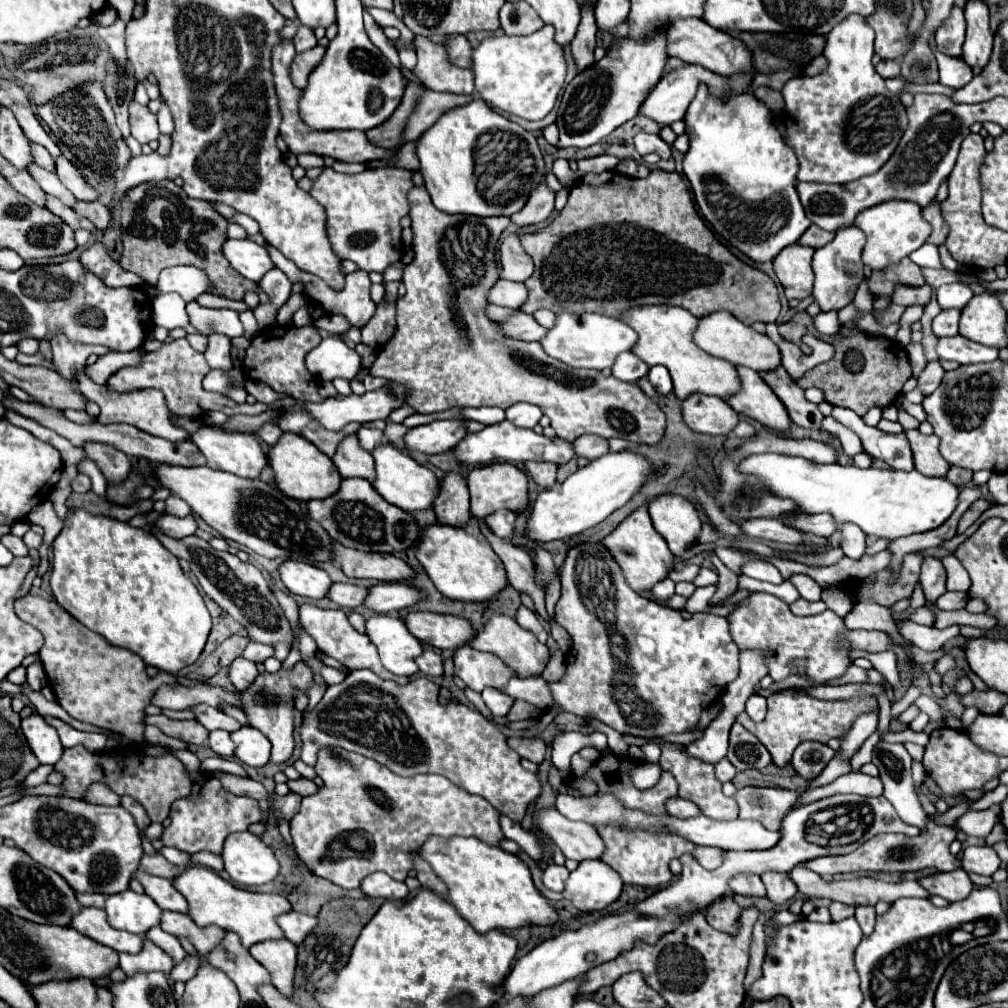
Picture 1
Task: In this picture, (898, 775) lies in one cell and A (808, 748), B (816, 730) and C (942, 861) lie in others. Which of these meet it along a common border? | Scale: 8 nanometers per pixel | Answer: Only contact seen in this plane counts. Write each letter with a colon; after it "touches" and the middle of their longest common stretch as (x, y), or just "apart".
A: apart
B: apart
C: touches (924, 825)

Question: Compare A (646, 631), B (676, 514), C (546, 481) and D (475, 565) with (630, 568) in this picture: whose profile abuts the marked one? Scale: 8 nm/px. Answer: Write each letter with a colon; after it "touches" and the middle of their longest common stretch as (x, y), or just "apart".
A: touches (620, 568)
B: touches (659, 533)
C: apart
D: apart

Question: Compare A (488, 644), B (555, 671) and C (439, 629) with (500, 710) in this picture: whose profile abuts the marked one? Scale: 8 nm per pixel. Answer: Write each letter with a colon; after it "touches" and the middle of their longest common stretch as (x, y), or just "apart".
A: apart
B: apart
C: apart

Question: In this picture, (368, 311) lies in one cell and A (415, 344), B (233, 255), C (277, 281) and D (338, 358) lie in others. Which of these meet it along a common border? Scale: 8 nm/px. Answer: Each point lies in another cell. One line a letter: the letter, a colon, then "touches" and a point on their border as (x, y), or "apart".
A: apart
B: touches (269, 257)
C: touches (284, 273)
D: apart

